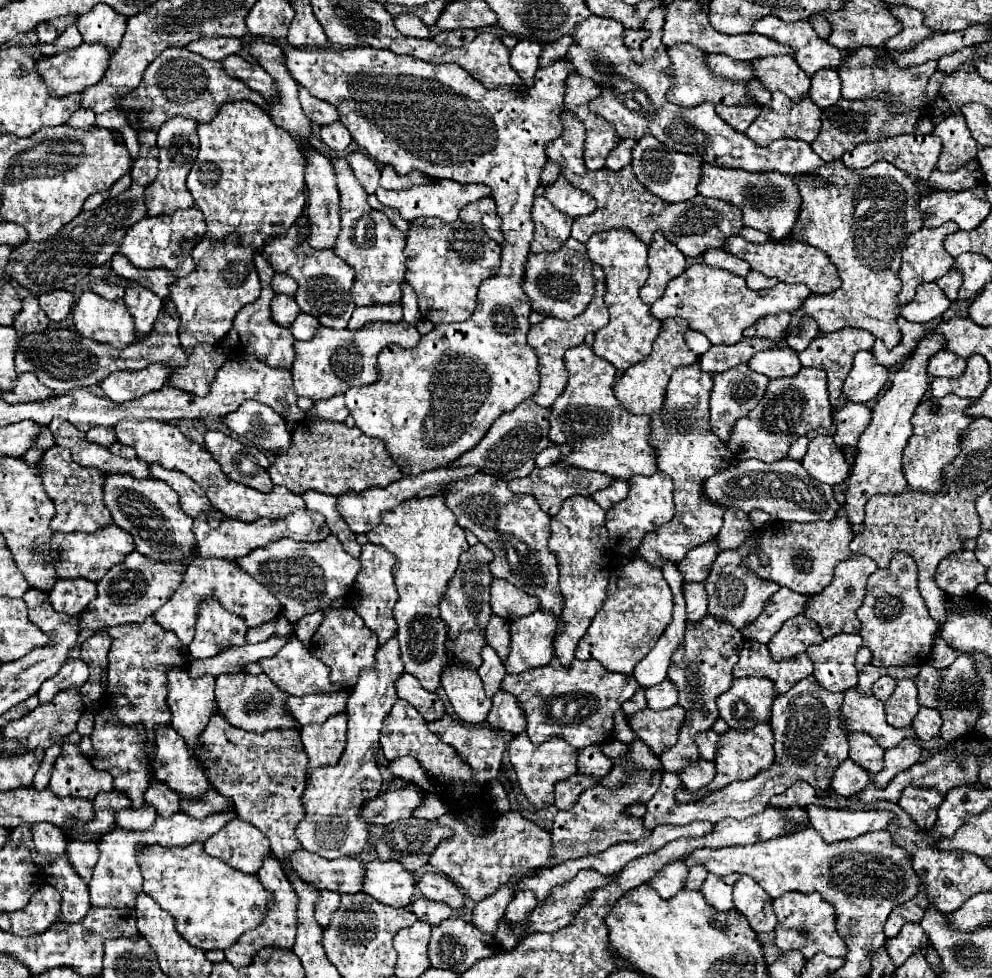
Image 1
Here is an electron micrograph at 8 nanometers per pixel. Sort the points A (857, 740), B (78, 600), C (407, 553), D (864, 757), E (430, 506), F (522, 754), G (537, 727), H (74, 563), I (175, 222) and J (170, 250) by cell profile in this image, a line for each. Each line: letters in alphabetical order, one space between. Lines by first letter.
A D
B
C E
F
G
H
I J

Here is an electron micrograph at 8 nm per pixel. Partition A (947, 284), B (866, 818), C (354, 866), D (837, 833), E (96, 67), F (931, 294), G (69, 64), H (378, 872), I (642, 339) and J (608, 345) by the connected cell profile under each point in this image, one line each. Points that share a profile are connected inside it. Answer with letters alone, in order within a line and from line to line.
A
B D
C
E G
F
H
I J

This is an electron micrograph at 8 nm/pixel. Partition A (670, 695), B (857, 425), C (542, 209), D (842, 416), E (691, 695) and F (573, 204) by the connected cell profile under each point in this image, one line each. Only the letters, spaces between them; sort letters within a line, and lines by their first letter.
A
B D
C
E
F

